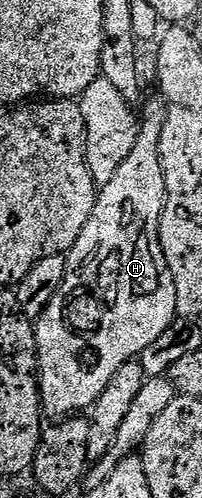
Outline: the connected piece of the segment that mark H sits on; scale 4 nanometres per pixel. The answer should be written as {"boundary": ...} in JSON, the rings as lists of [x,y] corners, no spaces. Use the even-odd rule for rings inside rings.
{"boundary":[[[156,98],[145,104],[144,111],[139,111],[138,129],[130,156],[122,160],[122,168],[114,172],[113,178],[99,187],[94,212],[90,212],[90,220],[86,220],[86,228],[82,228],[82,236],[78,236],[66,255],[68,263],[62,288],[54,300],[50,300],[43,314],[35,319],[40,400],[47,413],[49,410],[52,414],[72,416],[92,408],[118,370],[127,362],[139,359],[143,351],[171,328],[178,317],[174,278],[160,243],[160,217],[164,203],[168,201],[160,141],[170,106],[167,101]]]}

